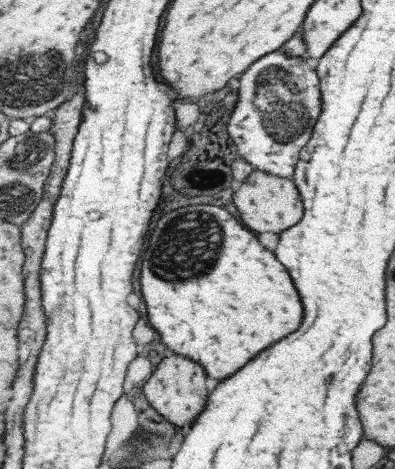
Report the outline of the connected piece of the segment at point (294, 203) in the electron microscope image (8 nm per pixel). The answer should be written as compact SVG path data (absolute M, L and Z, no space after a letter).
M258 169L252 171L241 184L236 185L233 202L242 224L256 234L257 232L280 234L283 230L294 226L302 218L305 209L292 178L274 176L268 171Z

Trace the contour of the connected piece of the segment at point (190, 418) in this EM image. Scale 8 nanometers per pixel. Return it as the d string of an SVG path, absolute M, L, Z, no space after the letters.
M172 354L164 358L149 379L143 383L143 394L147 402L156 409L166 420L179 427L190 427L199 412L208 404L208 390L206 389L206 372L200 364L192 362L186 356Z

